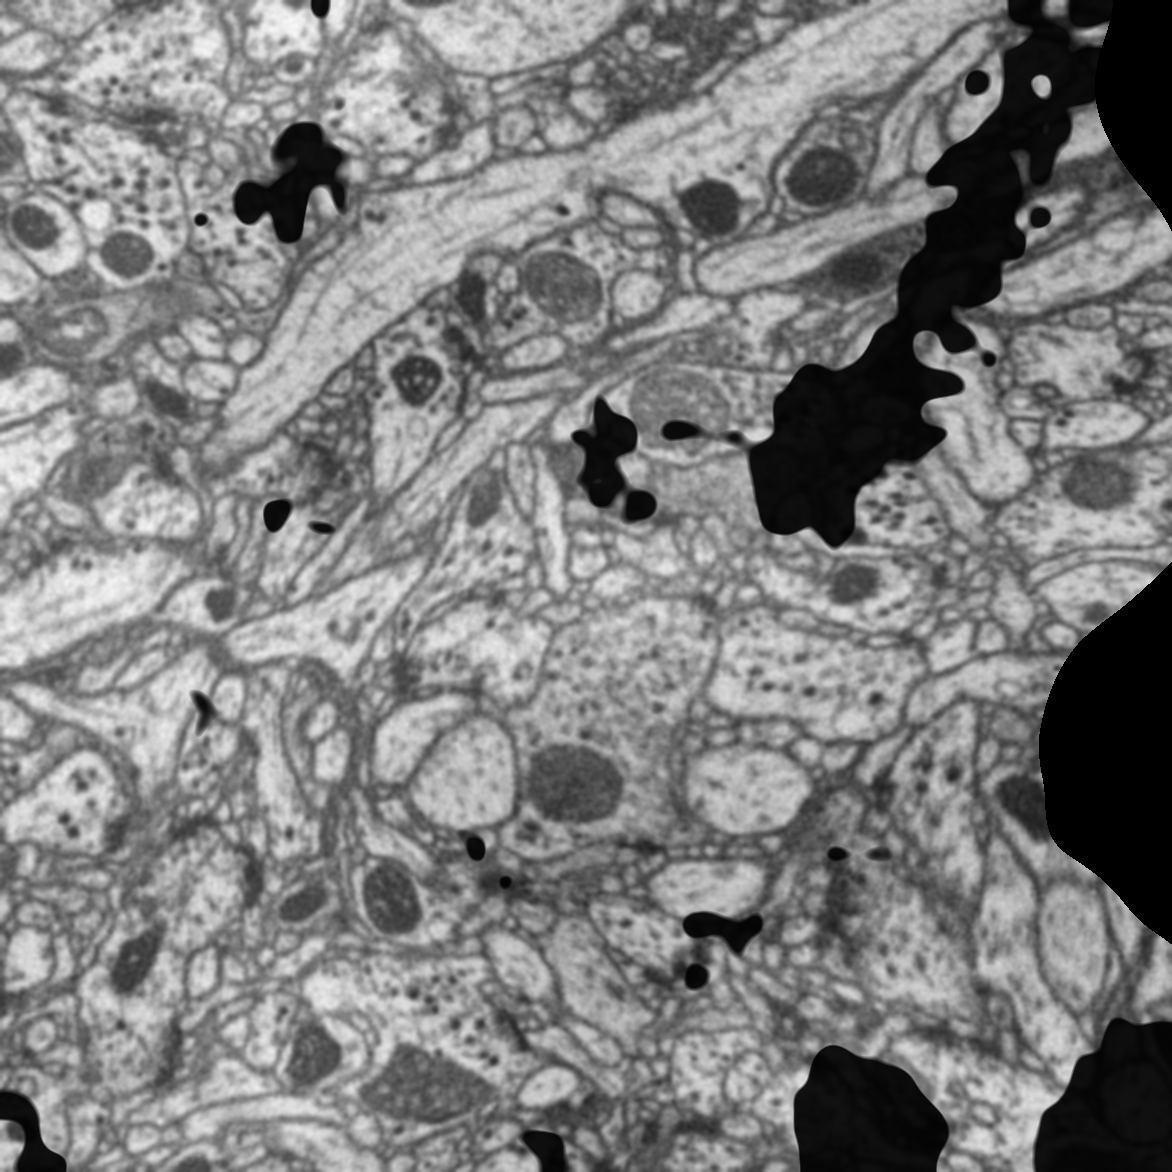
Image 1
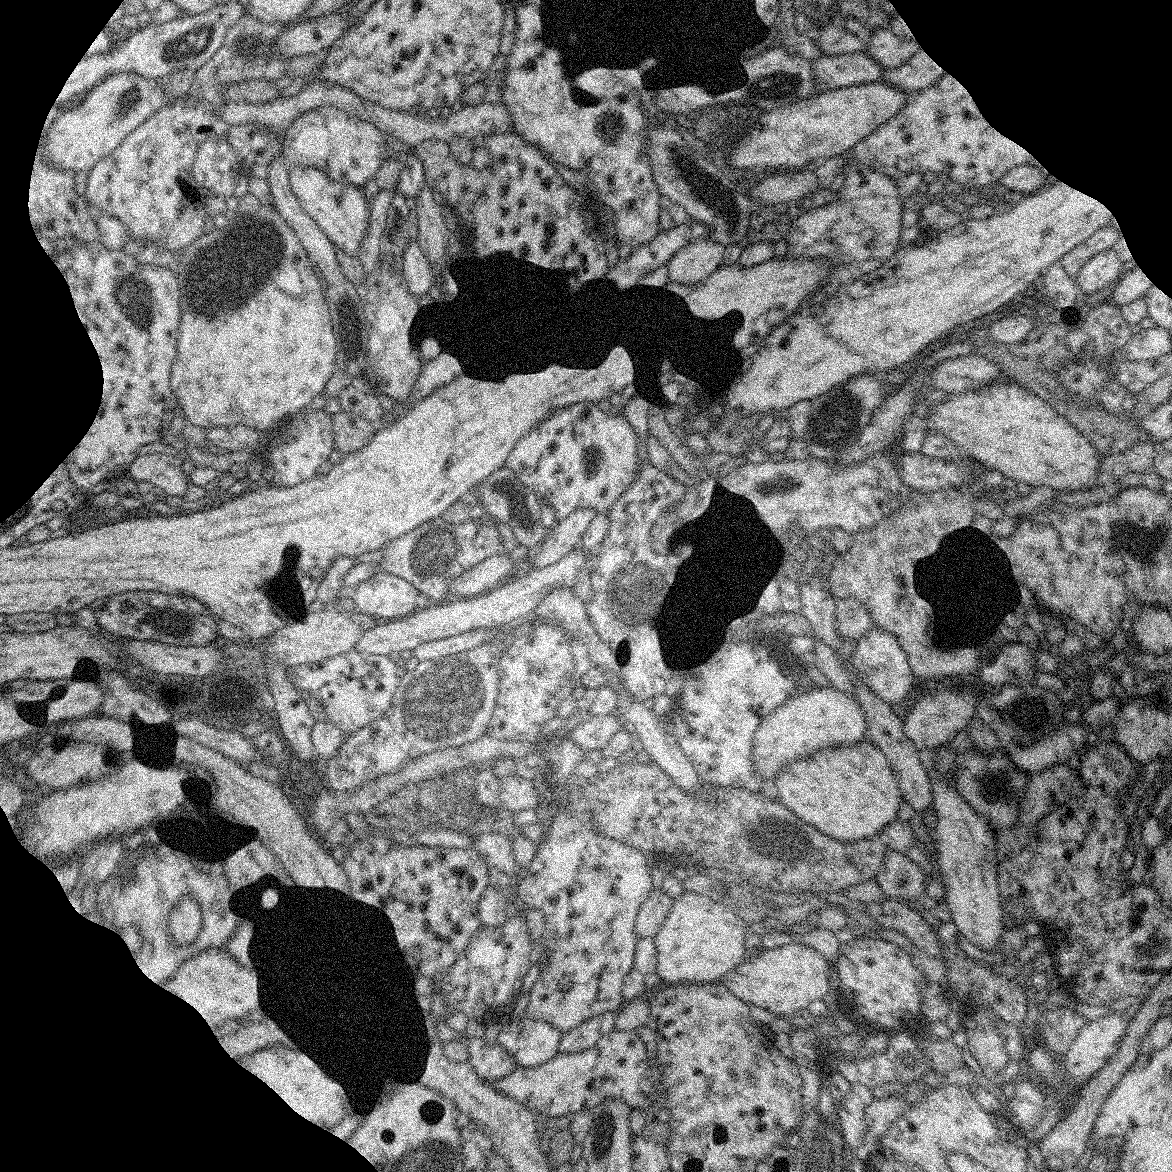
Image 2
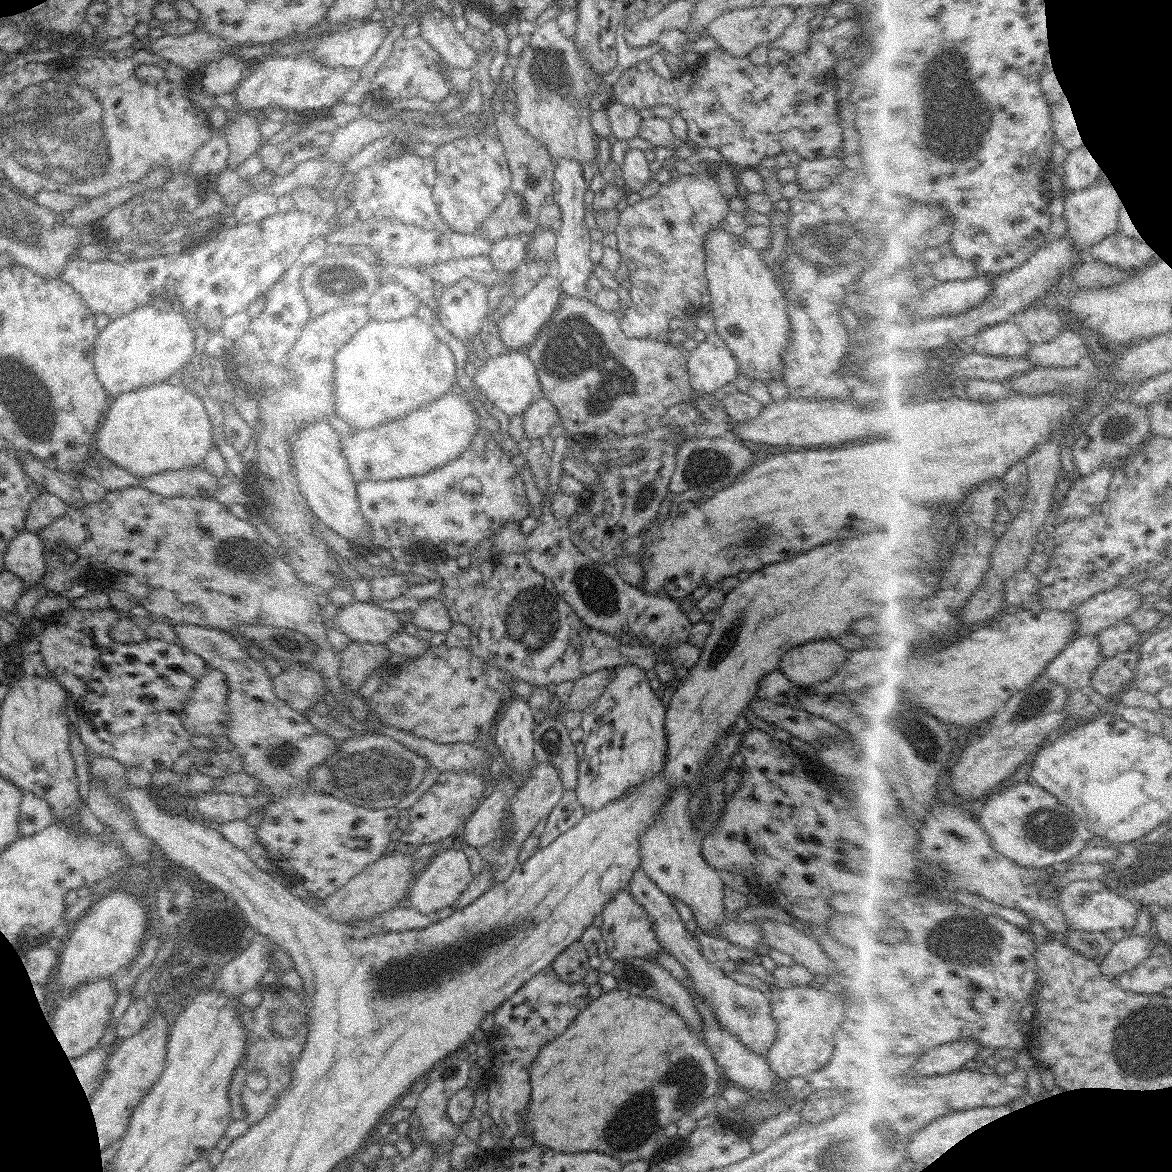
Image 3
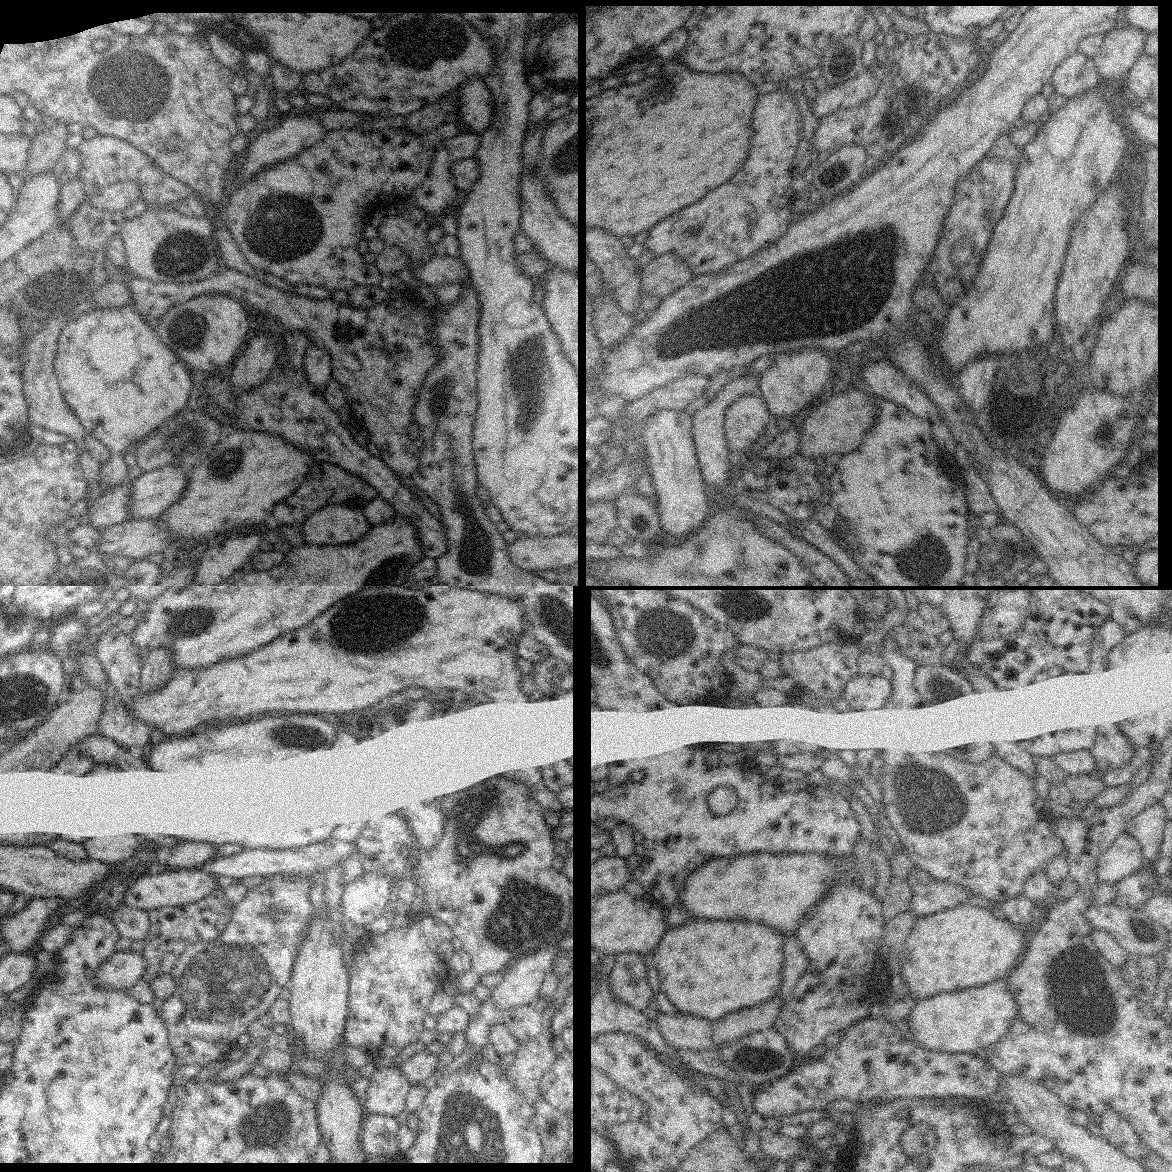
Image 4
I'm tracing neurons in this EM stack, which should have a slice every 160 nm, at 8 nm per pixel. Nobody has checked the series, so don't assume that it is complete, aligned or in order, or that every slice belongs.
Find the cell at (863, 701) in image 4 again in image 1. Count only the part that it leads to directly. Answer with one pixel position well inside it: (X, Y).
(583, 565)

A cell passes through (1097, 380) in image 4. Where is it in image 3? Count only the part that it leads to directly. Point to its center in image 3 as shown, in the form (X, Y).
(79, 1022)

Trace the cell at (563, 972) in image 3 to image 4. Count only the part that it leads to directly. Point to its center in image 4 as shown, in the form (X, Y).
(664, 275)

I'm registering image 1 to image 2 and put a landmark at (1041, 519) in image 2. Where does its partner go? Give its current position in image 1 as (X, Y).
(192, 835)

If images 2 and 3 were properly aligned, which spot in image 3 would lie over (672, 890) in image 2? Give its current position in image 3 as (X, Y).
(200, 480)

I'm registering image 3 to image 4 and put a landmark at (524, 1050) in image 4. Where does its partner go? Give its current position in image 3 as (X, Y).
(531, 225)

